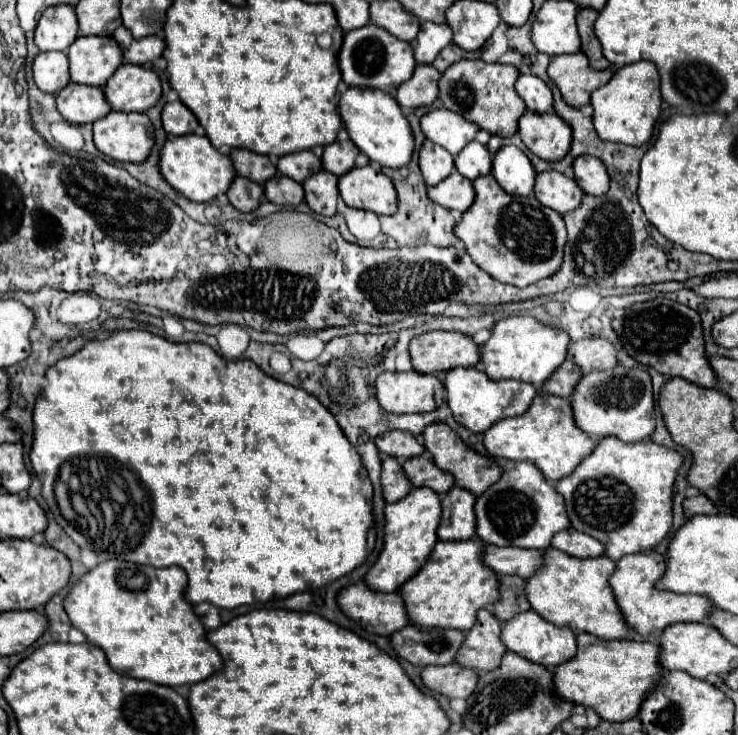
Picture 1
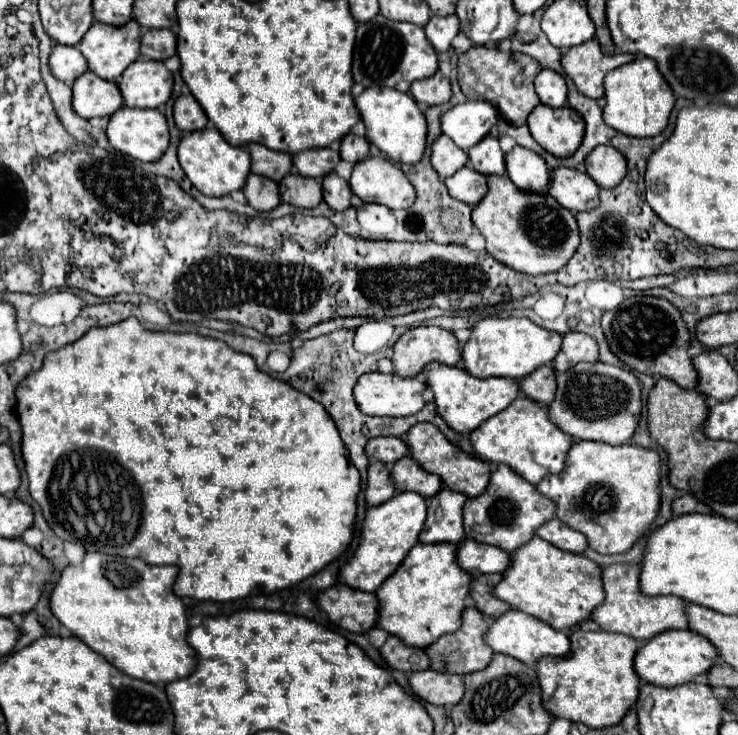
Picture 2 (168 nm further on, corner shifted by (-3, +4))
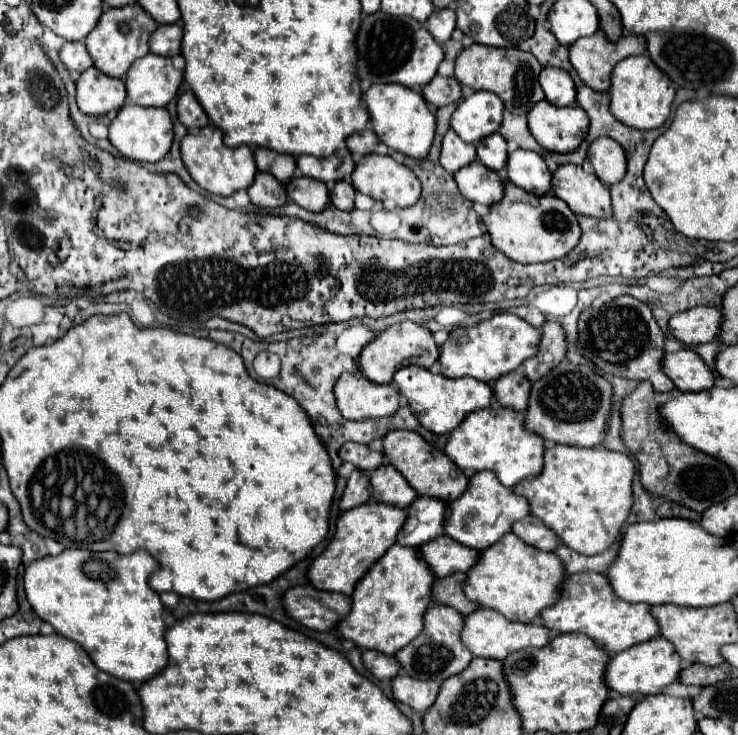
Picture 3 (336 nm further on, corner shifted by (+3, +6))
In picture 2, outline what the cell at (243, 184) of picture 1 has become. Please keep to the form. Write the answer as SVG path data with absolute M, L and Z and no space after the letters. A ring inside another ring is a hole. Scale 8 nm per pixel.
M251 174L247 178L247 184L245 184L243 192L247 196L247 202L259 212L273 210L281 204L279 184L273 182L273 180L267 180L265 176L259 176L259 174Z

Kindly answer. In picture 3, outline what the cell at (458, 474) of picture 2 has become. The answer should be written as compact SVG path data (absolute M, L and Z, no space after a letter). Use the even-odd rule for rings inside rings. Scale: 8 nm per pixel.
M413 430L389 432L383 440L383 454L387 458L391 458L391 464L401 474L405 474L407 482L419 494L427 494L433 498L441 498L445 502L453 502L455 498L459 498L465 492L465 486L469 484L469 478L465 474L461 474L461 470L457 470L457 466L453 466L453 462L449 462L449 458L445 458L445 454L441 450L433 448L429 442L423 440L423 436L419 436Z

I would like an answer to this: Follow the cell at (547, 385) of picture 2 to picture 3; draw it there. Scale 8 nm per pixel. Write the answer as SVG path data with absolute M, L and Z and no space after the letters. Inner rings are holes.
M519 370L505 374L493 386L495 400L501 406L507 406L519 412L525 412L525 406L529 406L529 390L531 390L531 382Z

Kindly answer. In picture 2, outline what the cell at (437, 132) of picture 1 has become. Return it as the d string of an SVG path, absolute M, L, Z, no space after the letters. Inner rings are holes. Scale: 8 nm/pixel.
M467 100L441 116L441 130L463 150L483 140L497 124L499 112L487 100Z

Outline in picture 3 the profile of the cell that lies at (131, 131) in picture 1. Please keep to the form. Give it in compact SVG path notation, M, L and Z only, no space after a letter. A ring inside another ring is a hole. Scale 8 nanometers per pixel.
M127 102L109 124L109 142L129 160L159 162L169 152L173 142L171 116L165 108L143 108Z

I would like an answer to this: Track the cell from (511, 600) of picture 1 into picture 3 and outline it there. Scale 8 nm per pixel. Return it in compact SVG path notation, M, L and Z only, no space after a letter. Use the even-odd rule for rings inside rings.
M451 574L447 578L439 578L433 586L433 596L437 602L441 604L447 604L447 606L453 606L457 608L461 614L469 616L471 612L475 612L479 608L477 602L469 600L465 594L463 594L463 584L467 580L467 574Z

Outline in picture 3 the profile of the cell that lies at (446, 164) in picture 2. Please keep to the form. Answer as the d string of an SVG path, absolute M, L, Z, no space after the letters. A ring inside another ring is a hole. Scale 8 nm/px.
M449 130L441 144L439 162L447 172L457 172L461 166L467 166L475 160L475 144L463 142L453 130Z

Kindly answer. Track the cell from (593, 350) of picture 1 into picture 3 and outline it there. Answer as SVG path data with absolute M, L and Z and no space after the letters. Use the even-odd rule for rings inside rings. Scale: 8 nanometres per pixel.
M545 322L541 332L543 332L543 338L541 338L541 346L539 346L539 352L529 358L527 362L523 362L521 370L523 374L535 382L539 380L541 376L545 376L549 370L553 370L553 366L557 366L565 356L567 356L567 338L565 338L565 332L563 332L563 326L559 322Z

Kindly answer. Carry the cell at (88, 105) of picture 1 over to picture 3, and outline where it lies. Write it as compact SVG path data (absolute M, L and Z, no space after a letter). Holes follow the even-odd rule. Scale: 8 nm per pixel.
M93 66L77 78L77 106L83 114L105 116L119 110L125 96L125 84L121 78L109 78Z

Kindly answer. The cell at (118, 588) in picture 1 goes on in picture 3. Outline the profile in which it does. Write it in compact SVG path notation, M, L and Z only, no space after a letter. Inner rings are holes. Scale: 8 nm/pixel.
M63 550L59 556L47 556L35 560L25 570L25 592L37 616L49 622L57 634L77 642L95 662L95 666L115 678L129 680L133 684L141 684L159 674L167 662L167 644L165 630L167 624L163 620L163 602L159 594L149 586L149 578L159 570L159 562L145 550L137 550L133 554L117 554L117 552L91 552L91 550Z

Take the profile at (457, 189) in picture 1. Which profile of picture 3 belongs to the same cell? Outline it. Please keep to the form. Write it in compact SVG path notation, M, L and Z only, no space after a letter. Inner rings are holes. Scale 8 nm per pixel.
M471 162L453 174L463 198L491 206L499 202L503 194L503 182L497 172L487 170L479 162Z

